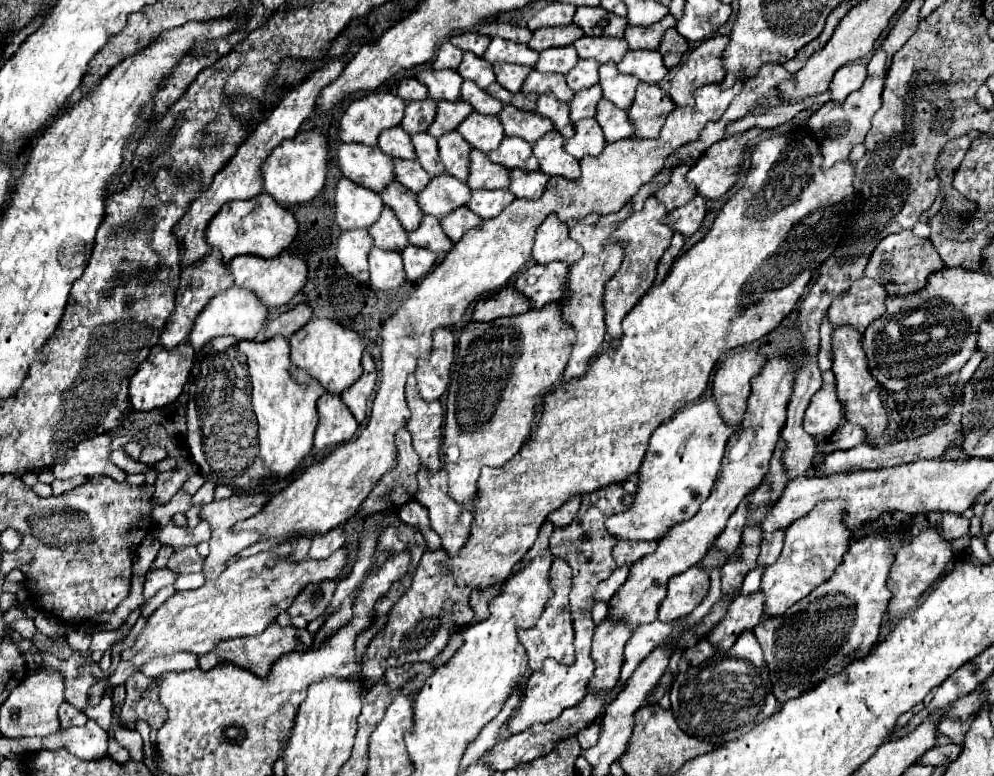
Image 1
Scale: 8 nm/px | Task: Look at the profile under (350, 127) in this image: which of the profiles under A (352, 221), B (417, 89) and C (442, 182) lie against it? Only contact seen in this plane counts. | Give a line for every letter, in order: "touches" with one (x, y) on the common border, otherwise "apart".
A: apart
B: touches (397, 95)
C: apart

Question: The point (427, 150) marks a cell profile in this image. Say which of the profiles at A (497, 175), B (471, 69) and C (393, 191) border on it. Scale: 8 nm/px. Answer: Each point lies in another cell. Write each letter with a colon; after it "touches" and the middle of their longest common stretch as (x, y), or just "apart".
A: apart
B: apart
C: apart

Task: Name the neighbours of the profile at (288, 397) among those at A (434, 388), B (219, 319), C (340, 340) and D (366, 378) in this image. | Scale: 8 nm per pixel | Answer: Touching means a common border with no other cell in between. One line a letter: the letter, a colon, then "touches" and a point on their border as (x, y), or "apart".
A: apart
B: touches (244, 339)
C: touches (302, 368)
D: apart

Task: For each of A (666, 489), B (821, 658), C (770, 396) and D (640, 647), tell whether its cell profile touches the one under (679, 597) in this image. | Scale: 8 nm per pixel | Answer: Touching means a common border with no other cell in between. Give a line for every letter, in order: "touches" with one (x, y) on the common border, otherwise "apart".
A: apart
B: apart
C: touches (667, 585)
D: touches (663, 621)

